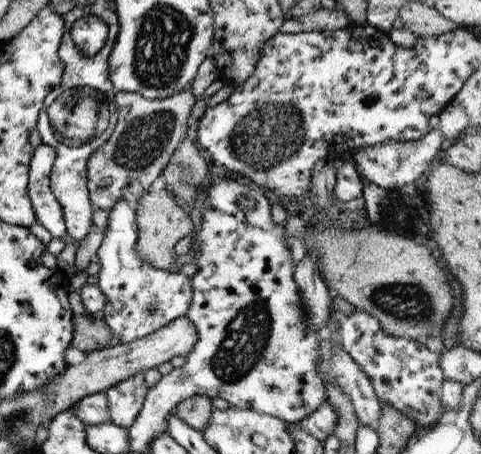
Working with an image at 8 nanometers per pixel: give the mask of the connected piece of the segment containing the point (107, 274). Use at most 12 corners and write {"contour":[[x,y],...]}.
{"contour":[[118,199],[95,254],[113,345],[184,316],[189,278],[138,258]]}

